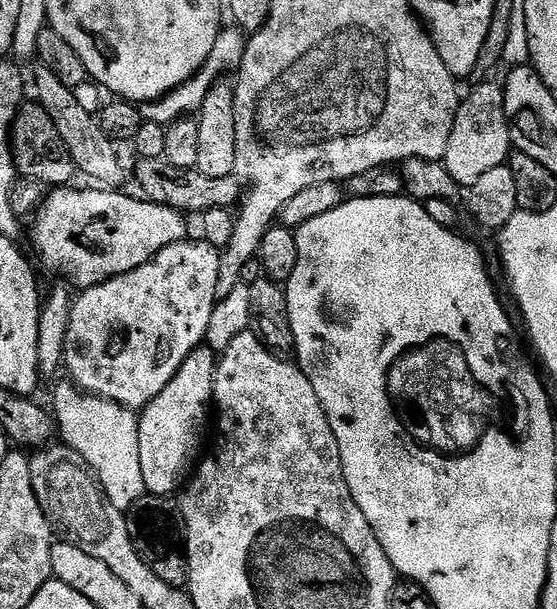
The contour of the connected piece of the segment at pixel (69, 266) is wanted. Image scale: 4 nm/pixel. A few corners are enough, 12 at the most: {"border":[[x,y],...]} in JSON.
{"border":[[53,188],[42,264],[90,290],[186,241],[171,207]]}

